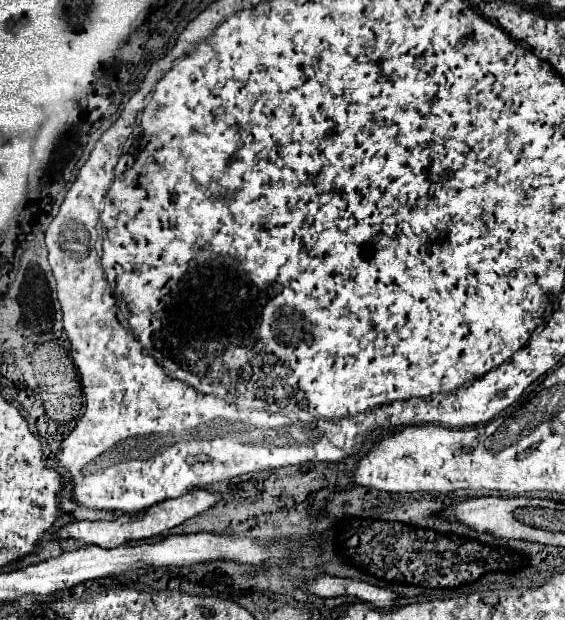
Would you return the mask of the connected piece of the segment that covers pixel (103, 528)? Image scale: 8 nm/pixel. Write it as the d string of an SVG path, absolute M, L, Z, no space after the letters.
M196 488L196 490L186 492L184 496L180 496L176 500L164 500L164 502L160 502L160 504L156 504L156 506L152 506L140 514L124 514L124 516L116 518L114 522L70 522L70 524L56 530L56 538L58 540L78 540L78 542L84 542L88 546L96 544L100 548L116 548L116 546L122 546L124 542L138 542L138 540L146 540L146 538L164 534L170 528L182 524L184 520L208 510L218 500L220 500L218 494Z

